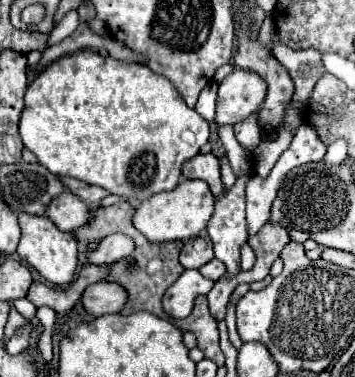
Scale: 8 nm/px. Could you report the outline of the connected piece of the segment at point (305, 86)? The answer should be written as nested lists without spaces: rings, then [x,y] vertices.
[[[273,32],[273,56],[289,70],[295,82],[295,94],[293,104],[301,116],[305,116],[305,100],[309,100],[309,94],[315,86],[315,80],[325,74],[325,66],[321,60],[321,52],[307,48],[307,50],[291,50],[285,48],[279,42],[277,32]]]

